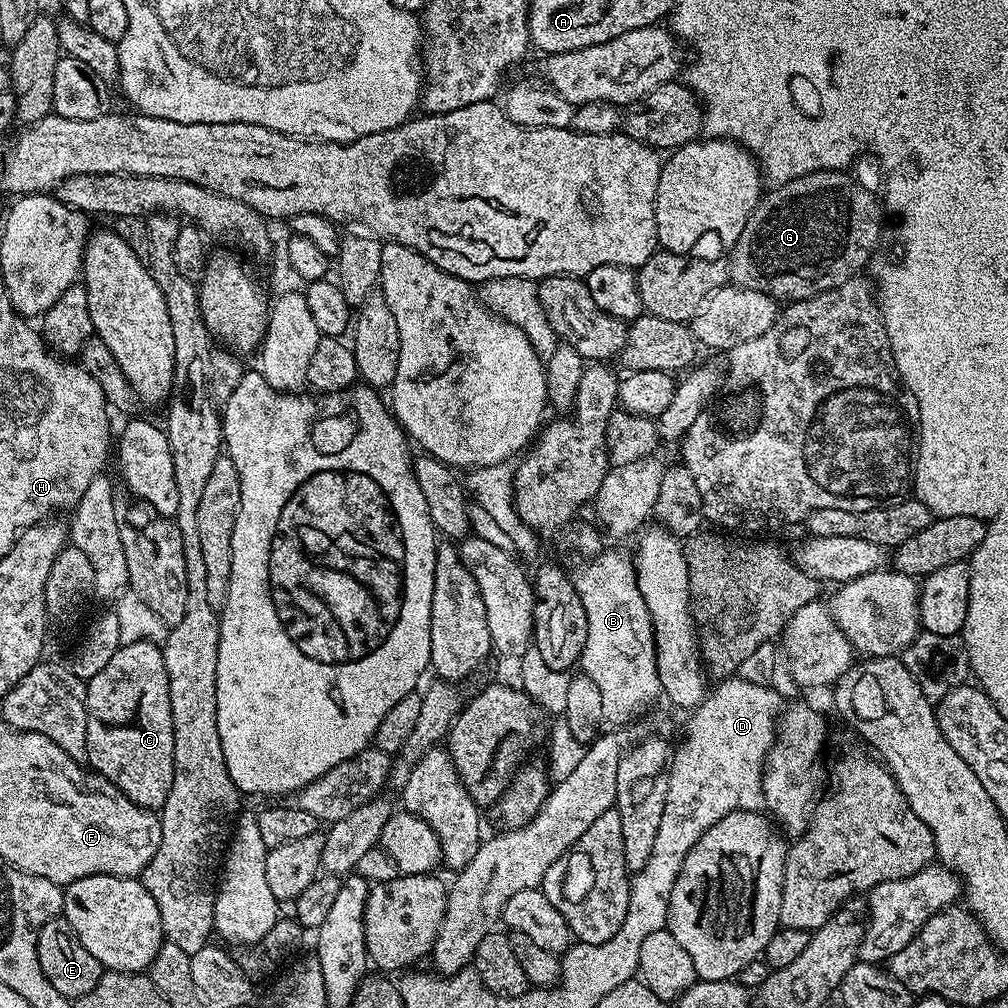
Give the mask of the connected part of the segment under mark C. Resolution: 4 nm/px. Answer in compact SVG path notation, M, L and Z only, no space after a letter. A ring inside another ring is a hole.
M150 642L121 644L117 652L110 654L110 662L106 662L102 670L98 670L94 678L90 678L86 683L88 685L86 690L86 750L88 751L86 760L91 771L106 777L110 783L118 786L118 790L122 790L122 794L126 794L126 798L130 798L130 802L134 802L140 808L153 810L163 808L166 798L170 798L170 786L174 786L174 722L170 714L170 682L166 674L163 647Z

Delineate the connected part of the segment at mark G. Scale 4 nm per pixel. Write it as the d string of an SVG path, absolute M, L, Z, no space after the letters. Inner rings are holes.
M844 170L815 172L794 178L785 184L775 185L772 193L765 195L760 205L750 214L738 242L730 249L728 270L733 285L759 292L767 292L777 302L809 300L826 290L834 290L853 279L868 264L880 231L886 223L881 214L883 203L871 187L863 188L848 177Z

